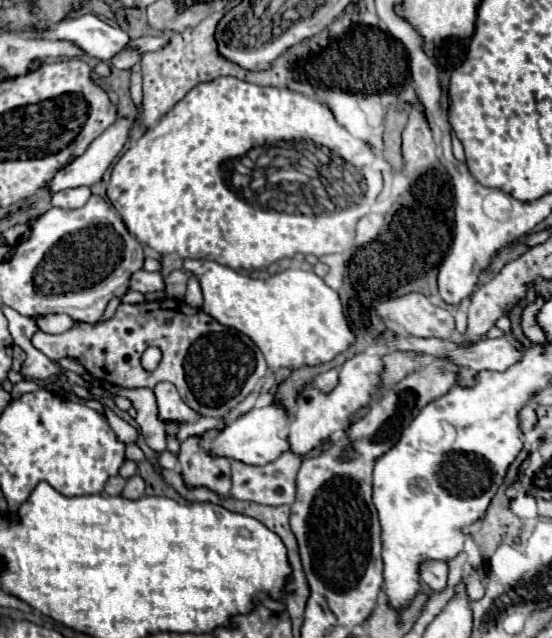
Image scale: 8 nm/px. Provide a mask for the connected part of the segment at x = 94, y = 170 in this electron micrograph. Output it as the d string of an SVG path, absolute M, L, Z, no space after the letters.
M121 119L119 123L111 125L103 135L99 135L91 147L75 161L71 161L67 167L63 167L47 185L43 191L59 193L67 187L91 187L101 181L105 169L113 163L113 159L119 155L123 145L129 139L129 127L131 119Z

